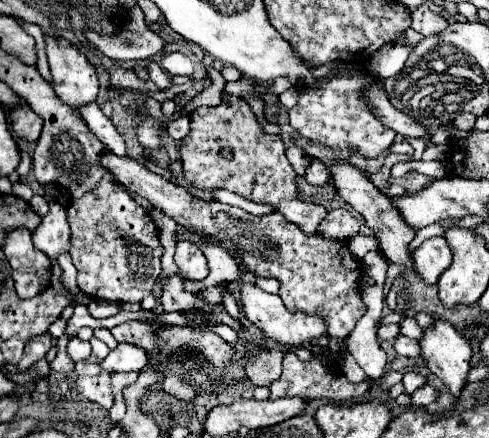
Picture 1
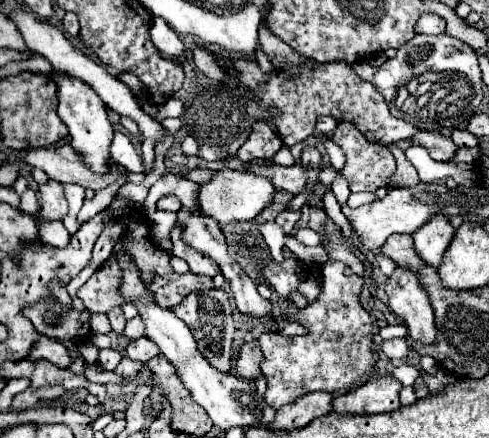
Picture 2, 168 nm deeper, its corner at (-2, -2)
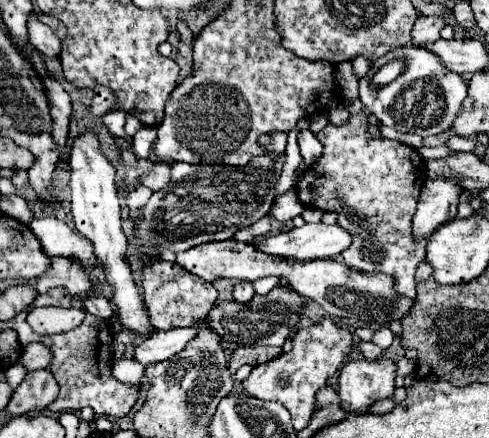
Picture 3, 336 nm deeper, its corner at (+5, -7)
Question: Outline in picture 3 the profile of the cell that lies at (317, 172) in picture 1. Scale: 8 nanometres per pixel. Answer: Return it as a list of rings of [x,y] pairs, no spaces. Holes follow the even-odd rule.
[[[300,131],[298,145],[300,145],[300,153],[304,157],[306,167],[312,167],[316,163],[316,159],[320,159],[320,155],[322,155],[322,143],[314,137],[312,131]]]

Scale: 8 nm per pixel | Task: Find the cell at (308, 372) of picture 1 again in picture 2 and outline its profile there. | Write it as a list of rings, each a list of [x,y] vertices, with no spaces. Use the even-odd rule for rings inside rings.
[[[327,260],[323,264],[323,290],[319,300],[309,302],[303,310],[291,308],[293,320],[307,328],[305,336],[285,338],[281,334],[261,334],[259,344],[263,348],[263,374],[267,376],[265,402],[271,406],[285,406],[309,392],[347,392],[373,374],[373,366],[379,360],[373,344],[375,328],[371,316],[359,304],[359,292],[365,280],[361,276],[345,276],[345,262]]]

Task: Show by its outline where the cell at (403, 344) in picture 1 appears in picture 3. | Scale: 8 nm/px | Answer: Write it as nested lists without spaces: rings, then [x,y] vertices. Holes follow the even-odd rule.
[[[358,341],[358,351],[368,359],[368,361],[376,361],[378,357],[384,357],[384,349],[380,349],[378,345],[374,345],[372,341]]]

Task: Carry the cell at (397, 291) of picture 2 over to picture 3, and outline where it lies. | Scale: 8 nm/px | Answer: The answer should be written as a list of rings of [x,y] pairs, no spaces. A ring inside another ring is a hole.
[[[366,113],[352,115],[350,121],[340,127],[328,123],[316,135],[324,145],[322,157],[296,183],[296,193],[304,205],[342,213],[338,223],[354,233],[352,247],[342,253],[348,267],[362,273],[392,275],[396,295],[414,301],[414,271],[416,265],[424,261],[426,243],[416,243],[412,239],[412,217],[416,213],[420,189],[426,181],[426,169],[420,155],[412,147],[392,139],[372,139],[366,133],[366,127]],[[346,215],[364,215],[366,231],[354,221],[348,221]]]

